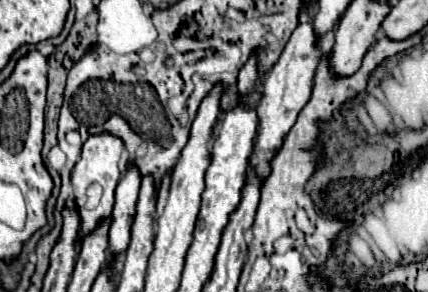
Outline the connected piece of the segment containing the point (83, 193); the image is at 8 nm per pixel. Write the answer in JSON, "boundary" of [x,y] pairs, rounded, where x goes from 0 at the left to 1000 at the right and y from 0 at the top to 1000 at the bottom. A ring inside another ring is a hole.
{"boundary":[[[236,452],[227,466],[213,466],[199,493],[194,493],[194,521],[189,521],[189,541],[180,548],[175,562],[175,582],[171,582],[171,664],[175,664],[175,699],[180,699],[180,719],[185,719],[185,740],[189,740],[189,808],[199,808],[203,795],[213,795],[222,781],[222,767],[255,740],[259,733],[259,712],[264,712],[264,671],[269,671],[269,637],[283,610],[283,582],[278,582],[278,548],[283,548],[283,527],[287,527],[287,479],[264,466],[259,452]],[[213,630],[231,630],[241,664],[236,664],[236,685],[231,699],[208,719],[199,712],[199,692],[203,692],[203,644]]]}

